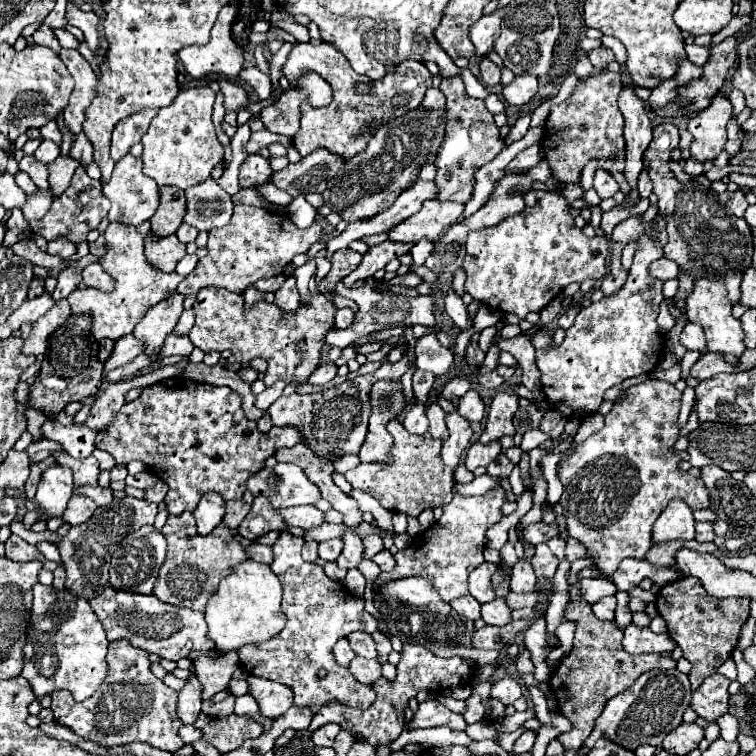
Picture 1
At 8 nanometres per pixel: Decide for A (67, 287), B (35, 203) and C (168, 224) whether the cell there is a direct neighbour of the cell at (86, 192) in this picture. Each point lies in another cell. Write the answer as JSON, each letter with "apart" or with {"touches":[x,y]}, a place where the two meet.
{"A":"apart","B":{"touches":[45,215]},"C":"apart"}

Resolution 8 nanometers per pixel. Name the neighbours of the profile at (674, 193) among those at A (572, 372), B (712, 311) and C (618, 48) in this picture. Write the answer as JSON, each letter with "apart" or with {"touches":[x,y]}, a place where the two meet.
{"A":{"touches":[665,233]},"B":{"touches":[715,278]},"C":"apart"}

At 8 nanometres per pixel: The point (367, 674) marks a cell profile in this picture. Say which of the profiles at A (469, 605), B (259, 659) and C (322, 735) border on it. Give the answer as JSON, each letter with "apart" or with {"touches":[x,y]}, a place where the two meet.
{"A":"apart","B":{"touches":[356,678]},"C":"apart"}

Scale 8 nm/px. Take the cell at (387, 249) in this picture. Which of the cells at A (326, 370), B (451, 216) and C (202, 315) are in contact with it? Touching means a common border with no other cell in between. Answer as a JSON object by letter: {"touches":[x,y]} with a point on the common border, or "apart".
{"A":"apart","B":{"touches":[399,242]},"C":{"touches":[354,268]}}

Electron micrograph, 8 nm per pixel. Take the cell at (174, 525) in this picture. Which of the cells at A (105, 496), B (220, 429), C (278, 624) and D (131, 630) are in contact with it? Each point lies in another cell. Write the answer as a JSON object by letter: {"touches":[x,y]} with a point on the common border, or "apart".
{"A":"apart","B":{"touches":[182,512]},"C":{"touches":[220,582]},"D":{"touches":[169,603]}}

